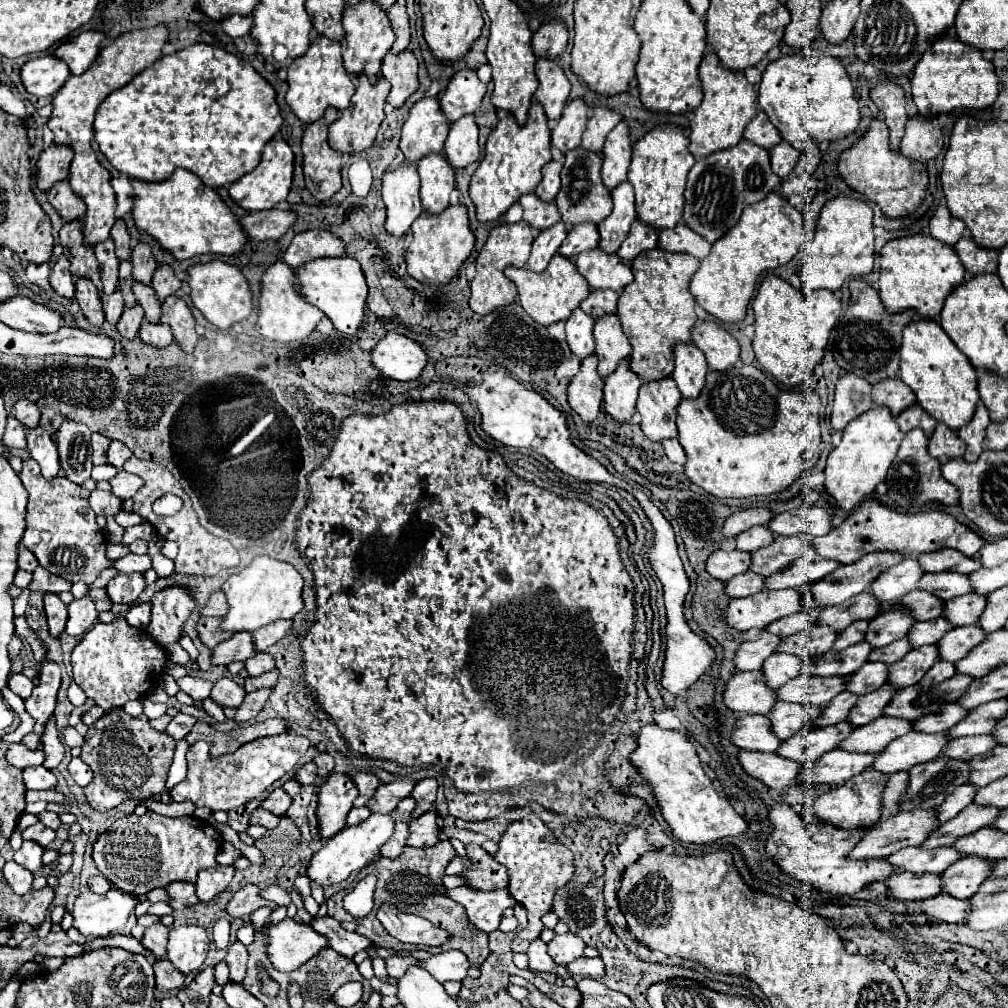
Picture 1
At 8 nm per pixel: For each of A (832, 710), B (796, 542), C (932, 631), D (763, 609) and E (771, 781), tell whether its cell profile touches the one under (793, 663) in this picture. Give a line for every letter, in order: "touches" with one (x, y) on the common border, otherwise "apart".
A: apart
B: apart
C: apart
D: apart
E: apart

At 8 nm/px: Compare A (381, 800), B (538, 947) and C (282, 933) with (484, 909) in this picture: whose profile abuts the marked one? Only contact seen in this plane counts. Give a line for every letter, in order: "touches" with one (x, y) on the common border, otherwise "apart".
A: apart
B: apart
C: apart

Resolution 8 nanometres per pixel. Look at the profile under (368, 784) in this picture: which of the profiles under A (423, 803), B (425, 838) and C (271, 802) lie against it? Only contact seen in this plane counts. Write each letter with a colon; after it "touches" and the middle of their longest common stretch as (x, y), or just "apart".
A: apart
B: apart
C: apart

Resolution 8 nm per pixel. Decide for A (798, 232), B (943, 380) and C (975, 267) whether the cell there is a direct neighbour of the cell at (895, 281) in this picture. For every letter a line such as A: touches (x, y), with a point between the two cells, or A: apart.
A: apart
B: touches (927, 319)
C: touches (959, 259)

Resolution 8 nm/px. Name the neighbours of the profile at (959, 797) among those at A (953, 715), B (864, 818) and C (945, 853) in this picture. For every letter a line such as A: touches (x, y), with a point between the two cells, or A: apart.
A: apart
B: apart
C: apart

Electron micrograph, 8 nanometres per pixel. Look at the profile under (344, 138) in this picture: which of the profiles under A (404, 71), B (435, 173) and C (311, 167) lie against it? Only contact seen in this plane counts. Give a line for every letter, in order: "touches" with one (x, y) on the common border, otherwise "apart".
A: touches (389, 87)
B: apart
C: touches (327, 136)

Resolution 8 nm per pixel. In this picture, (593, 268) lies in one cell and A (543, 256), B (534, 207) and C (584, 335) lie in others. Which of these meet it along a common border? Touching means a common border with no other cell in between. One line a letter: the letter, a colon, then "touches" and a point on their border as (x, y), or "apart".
A: apart
B: apart
C: apart

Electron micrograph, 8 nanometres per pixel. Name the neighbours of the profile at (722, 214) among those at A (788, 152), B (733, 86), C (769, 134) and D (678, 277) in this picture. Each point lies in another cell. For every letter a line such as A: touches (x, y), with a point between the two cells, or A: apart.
A: touches (771, 168)
B: touches (719, 150)
C: touches (755, 144)
D: apart

